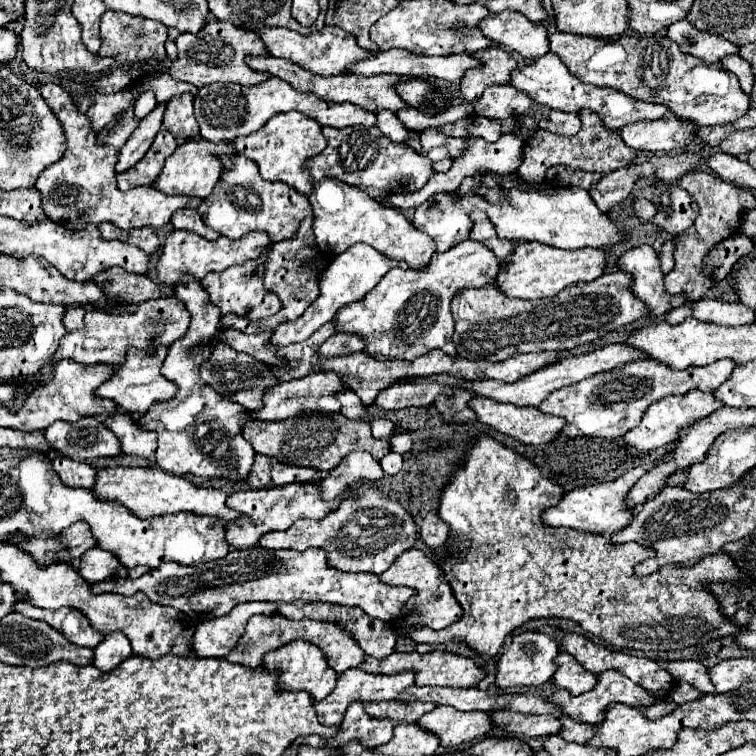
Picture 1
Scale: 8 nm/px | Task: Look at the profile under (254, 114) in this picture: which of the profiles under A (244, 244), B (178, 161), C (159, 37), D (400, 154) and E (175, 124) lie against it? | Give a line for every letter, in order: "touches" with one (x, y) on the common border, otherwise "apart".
A: apart
B: touches (213, 142)
C: apart
D: touches (348, 126)
E: touches (195, 117)

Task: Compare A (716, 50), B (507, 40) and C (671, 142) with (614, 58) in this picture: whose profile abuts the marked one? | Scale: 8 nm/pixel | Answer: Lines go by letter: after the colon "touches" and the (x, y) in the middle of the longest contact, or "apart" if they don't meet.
A: touches (689, 54)
B: touches (548, 43)
C: touches (687, 119)

